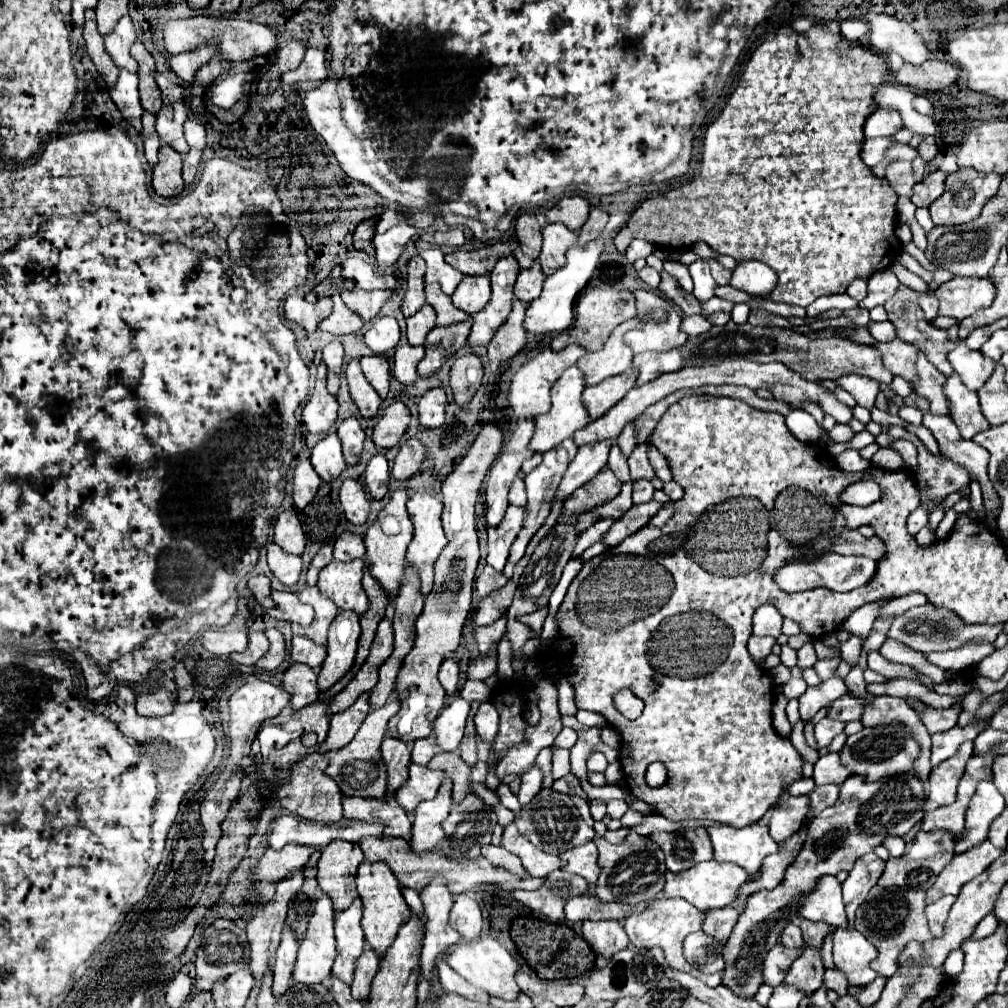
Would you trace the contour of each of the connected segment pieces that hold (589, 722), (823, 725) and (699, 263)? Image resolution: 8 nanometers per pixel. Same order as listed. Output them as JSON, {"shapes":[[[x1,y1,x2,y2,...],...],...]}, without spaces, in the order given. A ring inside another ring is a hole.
{"shapes":[[[578,710,576,718,578,718,578,722,584,724,584,726,598,726,598,728,602,728,602,726,606,724,606,718,602,718,602,716,596,714,596,712,588,712,588,710]],[[822,718,822,722,818,722,818,724,814,726,814,734,816,734,818,746,828,746,836,734,842,734,842,732,844,732,844,726,846,726,846,724,840,722,840,720]],[[694,260,690,266,690,274,692,274,692,280,694,280,694,296,700,300,700,302,706,302,714,296,714,288,716,288,716,282,710,274,710,268,708,268,708,262,704,260]]]}

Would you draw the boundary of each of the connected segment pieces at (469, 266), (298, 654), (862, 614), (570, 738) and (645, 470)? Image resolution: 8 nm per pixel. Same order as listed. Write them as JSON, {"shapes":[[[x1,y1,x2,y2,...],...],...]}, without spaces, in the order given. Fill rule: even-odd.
{"shapes":[[[486,246,480,250,456,250,452,254,446,254,446,262,460,270,462,274,472,274,472,276,488,276,494,268,494,264,506,254,506,248,498,246]],[[294,636,290,656,292,656,292,662,306,664,310,668,320,668,320,664,326,658,326,646,318,646,312,640,308,640,308,638]],[[884,598,884,600,878,600,878,602,870,602,870,604,866,604,864,608,854,610,854,612,848,616,848,620,844,620,842,628,848,630,850,634,856,634,856,636,866,638,866,636,870,634,870,628,872,628,872,624,874,624,874,620,876,620,876,610,878,610,884,602,888,602,888,600,890,600,890,598]],[[562,728,562,732,554,740,554,748,572,748,576,744,576,732,572,728]],[[638,444,634,448,634,452,628,458,628,466,630,466,632,480,640,480,640,478,650,480,654,476,654,470,648,462,648,444]]]}

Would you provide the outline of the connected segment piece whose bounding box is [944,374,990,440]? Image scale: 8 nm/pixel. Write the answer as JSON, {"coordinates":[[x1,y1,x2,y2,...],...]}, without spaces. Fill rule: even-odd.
{"coordinates":[[958,374,948,376,946,386,944,386,944,394,948,396,948,400,952,402,952,420,958,426,960,434,970,440,976,432,988,430,990,424,984,418,984,414,980,412,980,404,978,404,978,394,970,392,962,382]]}

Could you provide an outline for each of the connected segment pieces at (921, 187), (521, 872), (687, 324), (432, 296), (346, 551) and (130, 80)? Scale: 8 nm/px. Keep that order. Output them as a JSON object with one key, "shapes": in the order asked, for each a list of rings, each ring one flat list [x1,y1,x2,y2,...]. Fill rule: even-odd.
{"shapes":[[[936,170,930,172,922,182,918,182,914,186,914,196,910,198,914,206,930,206,936,198,940,198,944,192,944,180,946,180,946,172]],[[492,844,482,846,482,856,484,856,492,866,502,866,502,868,508,870,510,874,516,874,516,876,520,876,520,878,526,878,526,876,528,876,526,870,524,870,524,866,522,866,522,862,520,862,520,858,512,856,504,846,492,846]],[[686,316,682,320,682,326,680,326,688,336,698,336,702,332,708,332,712,328,712,324,708,322,708,318,704,316]],[[426,284,426,302,436,310,438,326,450,326,450,324,464,322,470,318,470,314,458,310,452,304,450,296,446,296,438,284]],[[344,532,336,538,334,542,334,558,340,562,350,562,356,558,364,558,366,556,366,546,362,536,352,534,352,532]],[[120,70,116,86,110,90,110,96,122,116,140,132,142,130,142,106,138,100,138,76,128,70]]]}

